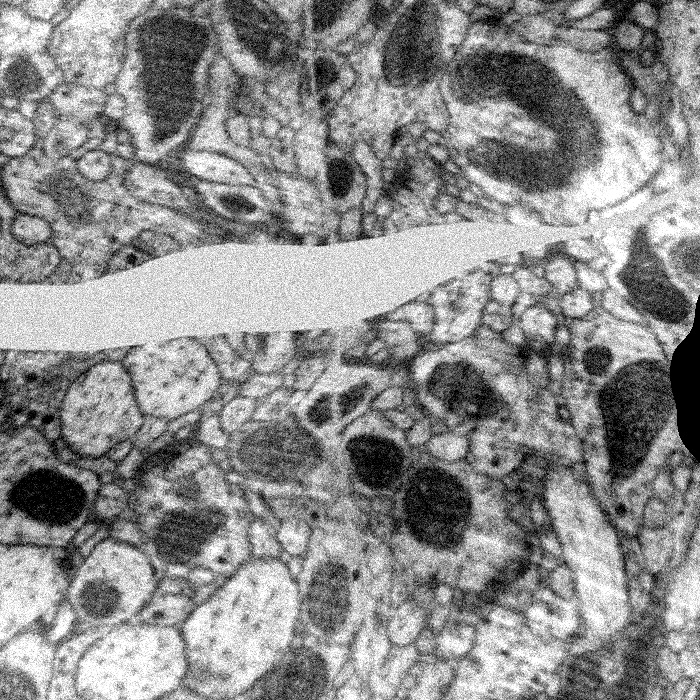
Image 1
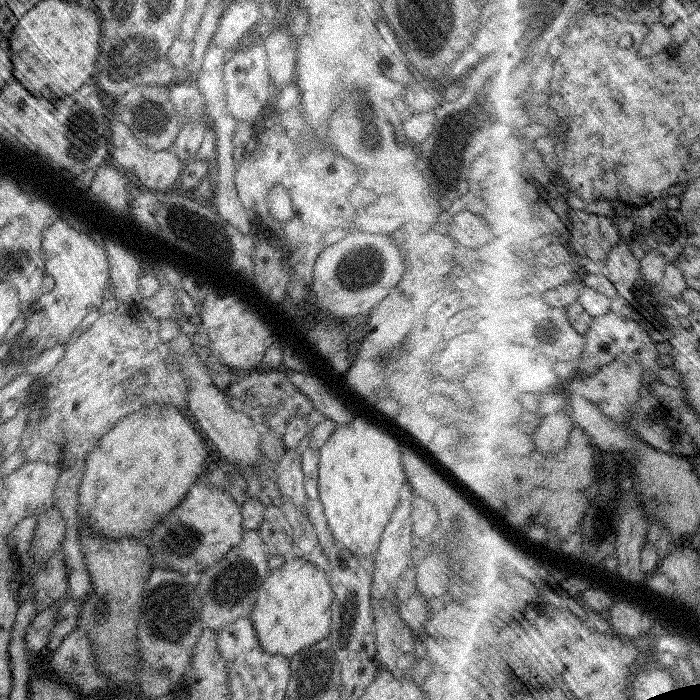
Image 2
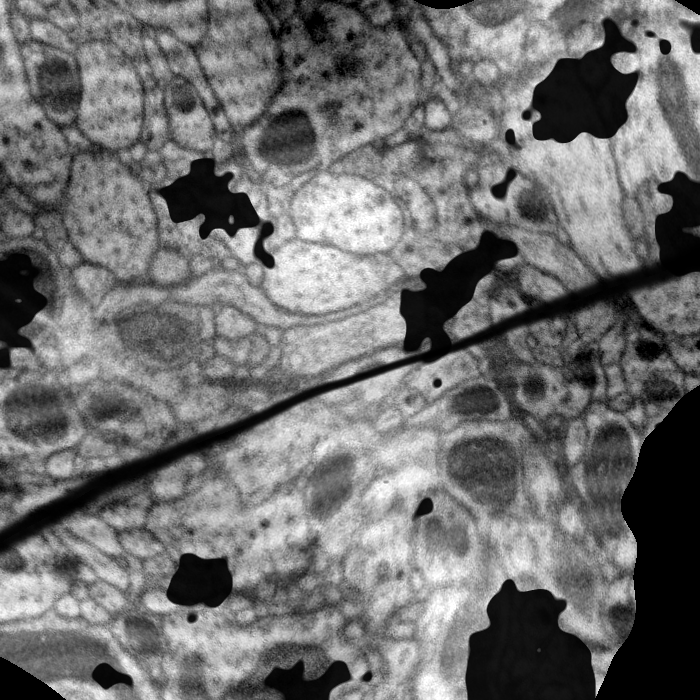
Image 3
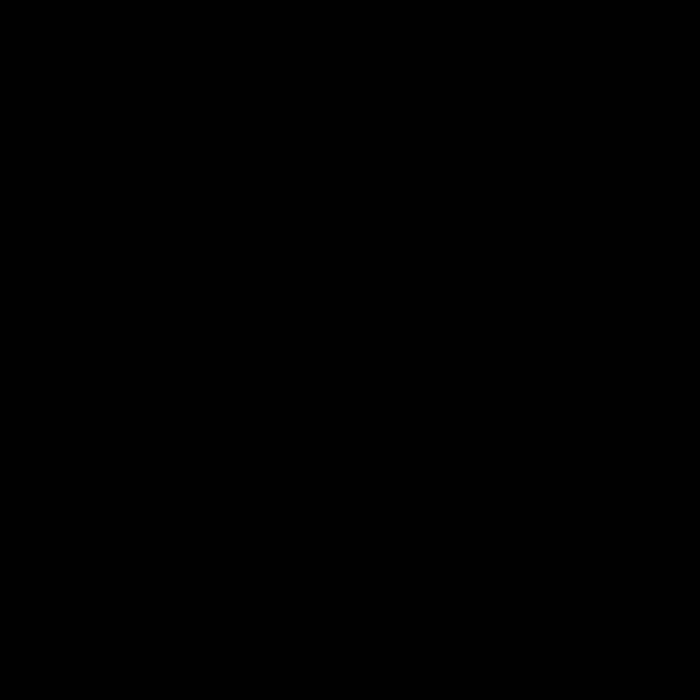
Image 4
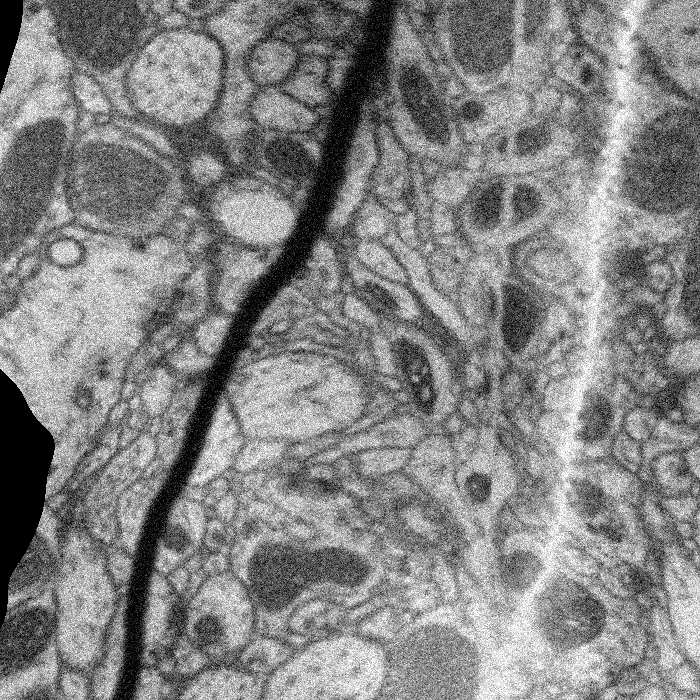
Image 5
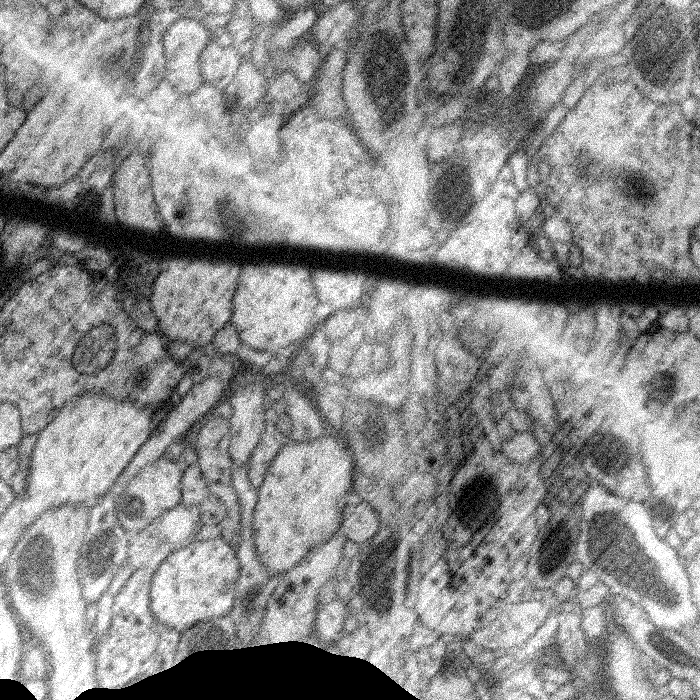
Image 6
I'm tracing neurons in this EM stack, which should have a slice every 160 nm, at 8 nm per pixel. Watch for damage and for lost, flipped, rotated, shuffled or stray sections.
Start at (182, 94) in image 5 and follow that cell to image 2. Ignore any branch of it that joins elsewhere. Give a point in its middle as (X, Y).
(56, 50)

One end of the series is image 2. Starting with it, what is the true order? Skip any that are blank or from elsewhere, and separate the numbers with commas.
2, 6, 3, 1, 5

